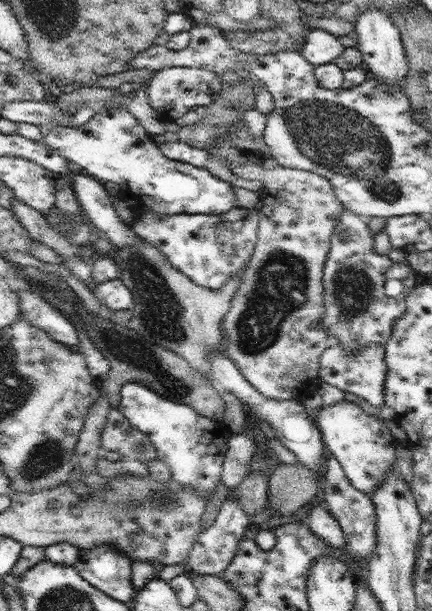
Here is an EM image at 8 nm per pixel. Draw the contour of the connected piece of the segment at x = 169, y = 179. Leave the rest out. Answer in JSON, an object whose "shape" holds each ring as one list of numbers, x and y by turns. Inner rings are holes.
{"shape":[[126,107,96,113,80,126,50,127,44,130,42,140,50,150,78,164,90,177,119,185,134,218,148,214,160,219,182,213,220,215,236,206,236,193,231,183,220,180,206,168,193,167,166,157,153,136,145,132]]}

